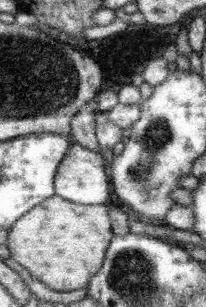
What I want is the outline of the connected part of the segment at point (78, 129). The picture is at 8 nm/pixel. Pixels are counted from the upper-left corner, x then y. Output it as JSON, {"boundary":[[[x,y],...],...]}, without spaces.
{"boundary":[[[97,101],[87,103],[80,111],[72,117],[72,144],[82,144],[82,147],[89,148],[90,151],[101,151],[100,144],[95,134],[95,115],[98,111]]]}

